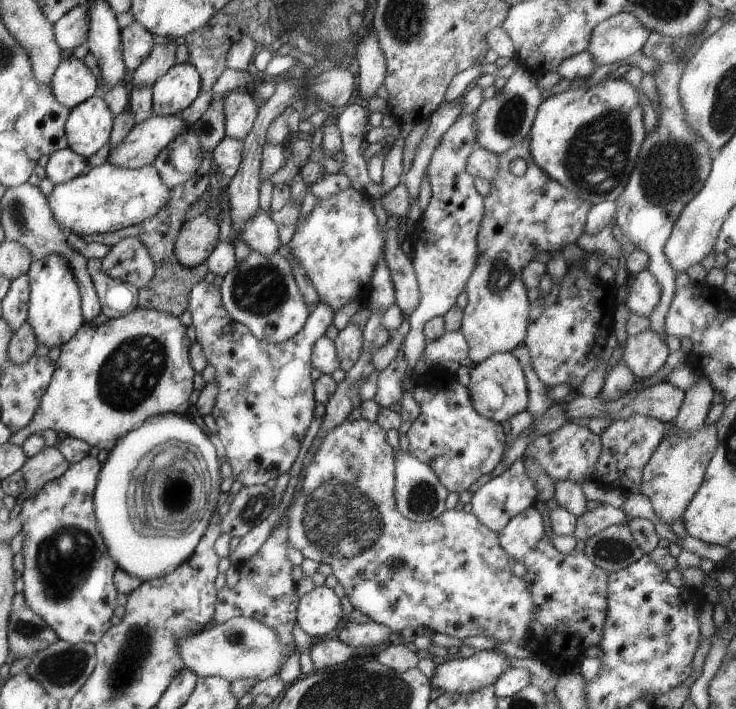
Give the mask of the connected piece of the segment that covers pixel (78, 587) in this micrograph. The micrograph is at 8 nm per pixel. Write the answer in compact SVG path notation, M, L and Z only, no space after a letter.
M91 455L72 463L62 476L46 482L36 494L28 497L18 516L22 520L20 534L25 537L21 551L24 556L22 580L26 602L56 632L59 639L70 644L96 644L106 630L110 630L110 620L118 605L118 591L113 581L118 565L108 552L94 514L94 491L100 469L98 457Z

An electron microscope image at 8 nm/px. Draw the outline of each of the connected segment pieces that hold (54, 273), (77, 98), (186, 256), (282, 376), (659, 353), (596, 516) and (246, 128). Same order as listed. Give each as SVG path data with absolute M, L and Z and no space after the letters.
M48 254L33 261L27 273L30 278L27 322L32 327L38 344L44 344L50 349L61 347L78 332L85 320L81 309L81 294L74 282L72 268L58 254Z
M74 55L61 60L50 80L50 90L54 93L56 102L68 109L82 104L100 91L99 82L90 67L84 59Z
M204 213L182 224L174 246L178 262L186 268L202 266L219 243L218 234L216 218Z
M205 279L190 290L189 311L196 328L196 342L202 346L208 364L215 368L218 398L211 414L218 425L226 459L232 464L234 480L240 480L244 486L265 485L294 464L314 418L317 402L315 383L310 377L311 354L335 313L324 302L318 302L298 334L279 343L258 340L248 326L232 320L224 308L220 288Z
M644 330L638 336L627 336L622 359L632 370L634 376L642 379L650 379L654 376L671 352L666 341L658 332Z
M600 504L597 508L587 510L580 515L580 518L577 518L574 535L577 540L587 541L610 525L627 523L628 516L623 508Z
M242 89L231 91L224 99L225 134L243 139L252 130L259 107L250 92Z

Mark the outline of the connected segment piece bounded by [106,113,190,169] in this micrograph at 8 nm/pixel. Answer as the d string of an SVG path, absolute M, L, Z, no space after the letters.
M153 113L144 122L135 124L126 138L110 150L106 163L125 169L139 169L153 164L158 153L178 138L184 128L190 127L178 115Z

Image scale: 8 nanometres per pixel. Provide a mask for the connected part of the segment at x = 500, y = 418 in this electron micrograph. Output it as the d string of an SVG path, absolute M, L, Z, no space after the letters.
M511 352L492 354L490 358L483 360L480 364L472 365L467 389L478 414L498 424L524 412L530 404L526 374L522 370L520 360Z

